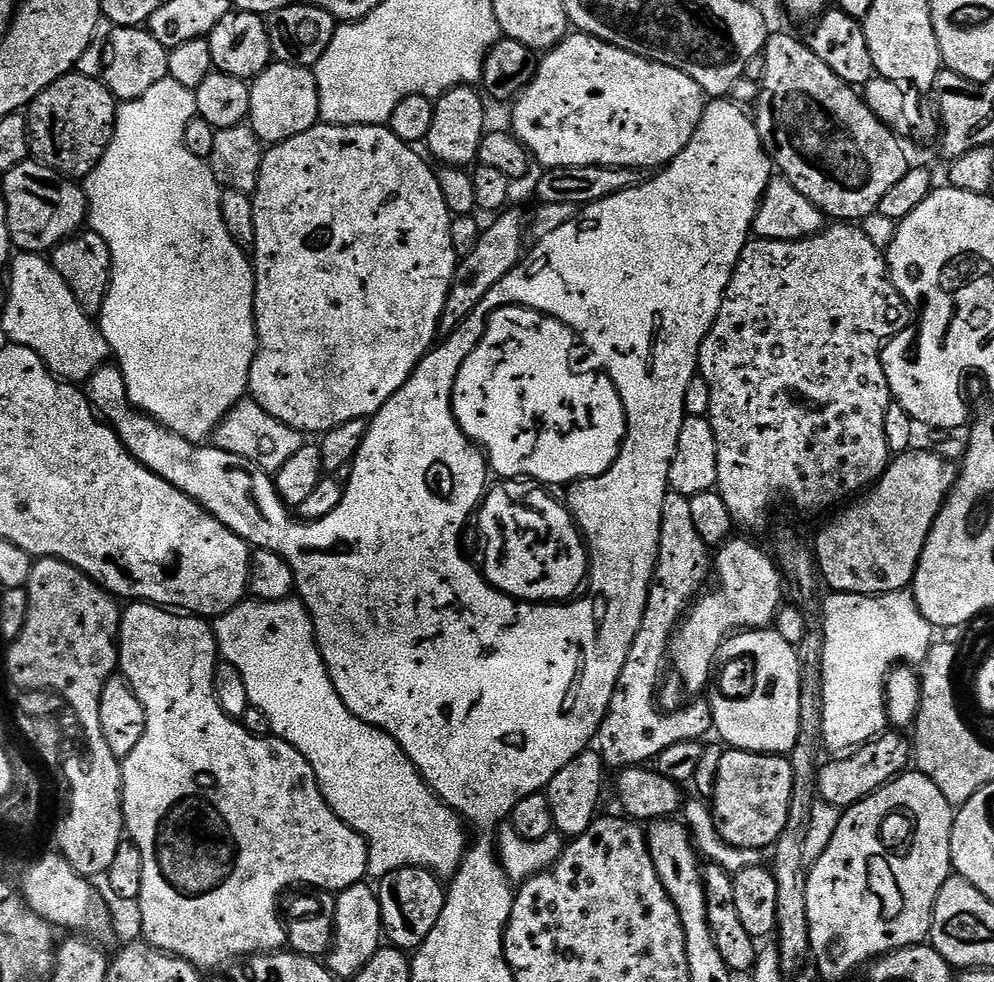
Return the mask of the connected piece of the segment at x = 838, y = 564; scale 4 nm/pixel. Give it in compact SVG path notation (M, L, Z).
M935 450L916 451L899 453L889 463L888 469L880 479L859 499L852 502L857 504L849 503L843 509L845 512L829 528L824 528L817 534L816 542L814 541L816 566L823 583L825 585L828 583L833 593L849 592L863 596L881 596L887 592L902 592L916 577L916 567L926 546L926 538L956 484L958 471L955 463L944 460Z

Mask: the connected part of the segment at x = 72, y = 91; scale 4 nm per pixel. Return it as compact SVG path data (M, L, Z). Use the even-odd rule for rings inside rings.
M69 74L55 80L26 109L31 155L61 176L89 176L112 140L117 111L118 101L103 79Z

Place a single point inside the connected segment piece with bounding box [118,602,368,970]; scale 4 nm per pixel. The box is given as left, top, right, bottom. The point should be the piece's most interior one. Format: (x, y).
(226, 821)

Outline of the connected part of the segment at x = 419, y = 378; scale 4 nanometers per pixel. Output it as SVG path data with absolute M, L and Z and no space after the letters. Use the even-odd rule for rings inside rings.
M712 98L705 103L702 122L698 122L698 130L694 130L694 138L690 138L690 142L684 147L682 154L675 156L669 164L664 165L653 176L656 176L653 180L652 177L645 179L643 184L636 184L633 188L622 190L610 198L602 198L593 204L583 205L577 211L576 216L570 218L570 222L566 222L566 226L558 226L558 230L554 230L554 234L546 234L546 238L535 241L531 245L533 247L532 253L529 256L527 253L521 263L513 266L510 274L503 276L493 286L490 294L486 294L486 298L482 298L482 302L478 302L478 306L474 306L474 310L462 321L458 326L458 330L454 330L449 336L443 337L427 356L420 359L420 364L412 371L410 378L402 386L402 390L398 390L398 394L394 394L394 398L390 398L386 402L386 406L382 406L382 410L375 412L368 420L368 429L362 438L360 449L356 451L356 456L352 460L350 471L347 473L347 476L349 476L344 484L342 502L338 502L338 506L334 506L334 510L330 510L330 514L326 514L326 518L322 518L321 520L297 522L290 515L289 509L284 506L280 506L280 509L276 512L278 500L275 495L270 494L270 476L264 469L256 467L254 462L250 462L238 454L230 454L221 448L192 444L186 438L182 438L178 434L171 432L168 428L162 427L153 416L147 416L139 408L133 406L128 397L126 378L122 374L119 364L105 362L101 368L94 370L94 374L90 374L90 378L82 388L84 395L92 403L93 409L113 428L117 438L124 444L125 450L139 464L146 466L153 474L162 477L163 480L170 482L178 490L185 492L194 502L201 504L211 516L218 518L218 522L222 522L222 526L226 526L234 534L238 534L253 549L265 548L271 552L279 552L284 557L296 579L294 585L295 591L298 593L304 607L308 609L309 616L312 618L312 625L316 631L316 645L320 647L324 665L330 674L330 682L334 682L334 690L338 694L338 698L342 698L344 705L359 720L375 728L382 729L386 734L390 734L390 738L394 738L398 742L398 746L402 746L402 750L412 759L413 766L419 770L420 776L428 783L428 787L457 816L467 821L471 827L473 824L474 827L481 828L484 832L490 831L491 828L493 830L499 829L502 824L500 819L503 816L504 819L511 817L514 806L518 806L518 802L522 802L522 798L530 798L530 794L534 794L535 792L544 792L547 789L548 783L558 774L558 770L562 770L562 766L569 764L579 752L585 751L595 741L596 732L600 729L600 723L604 720L604 715L608 713L608 707L612 701L616 683L622 674L622 666L626 666L626 658L630 654L630 646L638 634L638 626L642 626L642 618L646 610L646 602L648 601L648 590L652 586L652 577L656 570L656 560L660 557L658 546L660 545L660 527L662 526L662 502L666 498L668 491L670 491L668 475L670 474L672 459L678 450L678 434L682 430L682 422L686 418L684 410L686 386L690 386L690 382L698 374L700 347L706 338L706 334L712 329L714 322L718 318L718 310L722 306L722 298L726 294L726 286L730 286L732 271L736 269L736 264L740 261L742 250L747 246L750 237L753 235L756 212L760 209L760 203L768 189L768 183L774 178L774 165L758 138L758 130L755 123L751 119L736 120L734 109L727 108L724 102ZM499 460L561 460L564 464L572 464L572 472L580 481L577 484L564 485L559 484L556 480L552 480L549 484L540 485L536 480L500 480L500 472L496 469L496 463Z

